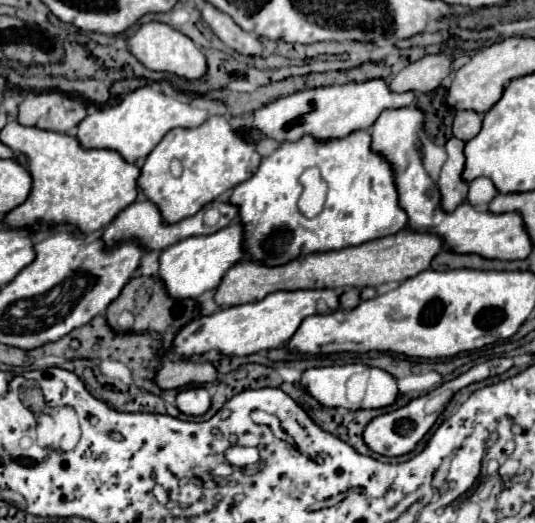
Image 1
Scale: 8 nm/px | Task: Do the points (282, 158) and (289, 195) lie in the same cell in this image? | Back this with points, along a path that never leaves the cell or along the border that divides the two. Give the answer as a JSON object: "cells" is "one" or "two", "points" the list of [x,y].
{"cells":"one","points":[[285,177]]}

